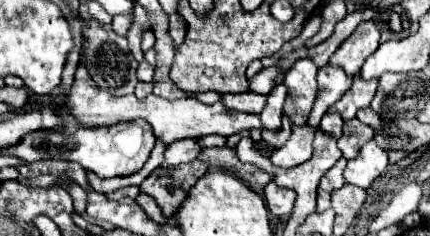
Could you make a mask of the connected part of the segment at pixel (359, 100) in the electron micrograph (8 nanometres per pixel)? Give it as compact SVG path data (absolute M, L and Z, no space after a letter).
M357 73L353 77L351 89L331 107L331 111L341 113L343 119L353 119L359 107L369 107L375 91L377 91L377 79L365 81L365 79L359 79L359 73Z

